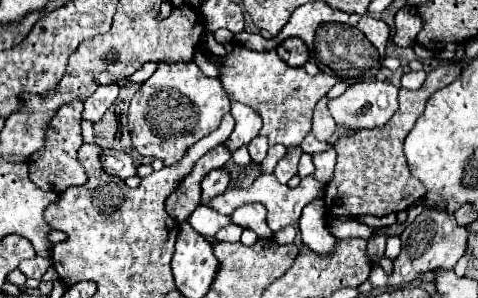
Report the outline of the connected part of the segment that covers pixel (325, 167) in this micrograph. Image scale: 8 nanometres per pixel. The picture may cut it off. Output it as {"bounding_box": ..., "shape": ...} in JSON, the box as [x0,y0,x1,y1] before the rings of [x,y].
{"bounding_box":[314,148,336,186],"shape":[[[334,148],[328,150],[328,152],[316,154],[314,156],[314,166],[316,166],[314,178],[318,178],[318,182],[322,182],[326,186],[332,180],[332,176],[334,176],[334,164],[336,164],[336,152],[334,152]]]}

